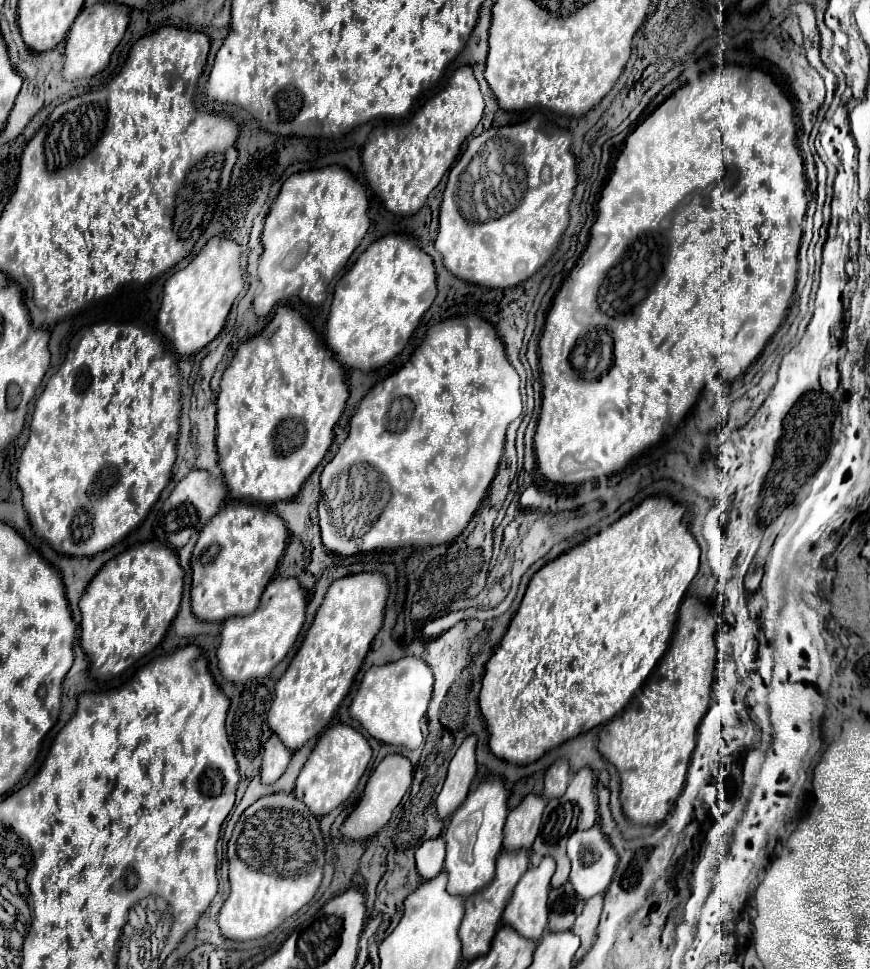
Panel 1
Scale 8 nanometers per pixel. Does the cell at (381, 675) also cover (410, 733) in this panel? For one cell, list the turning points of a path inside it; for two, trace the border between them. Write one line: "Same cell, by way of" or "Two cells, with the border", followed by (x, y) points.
Same cell, by way of (397, 702)

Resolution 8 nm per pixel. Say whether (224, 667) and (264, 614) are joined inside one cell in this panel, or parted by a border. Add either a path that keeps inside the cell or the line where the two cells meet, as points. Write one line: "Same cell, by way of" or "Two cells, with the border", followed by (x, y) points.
Same cell, by way of (227, 639)

